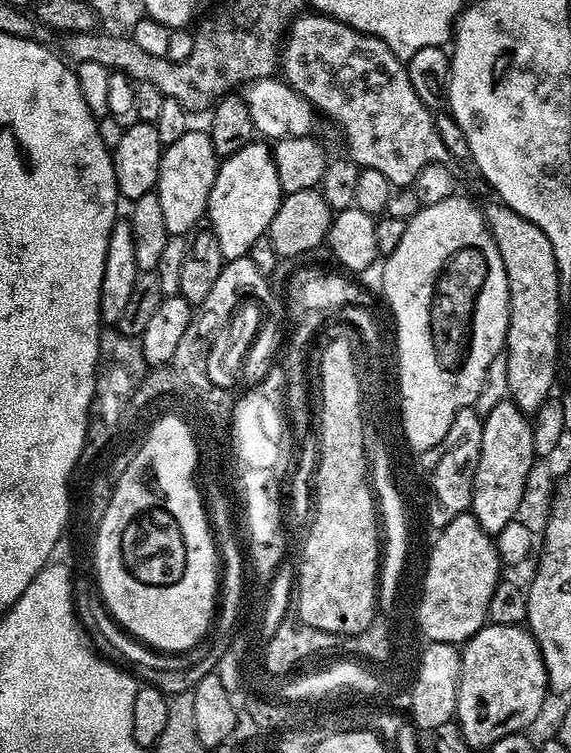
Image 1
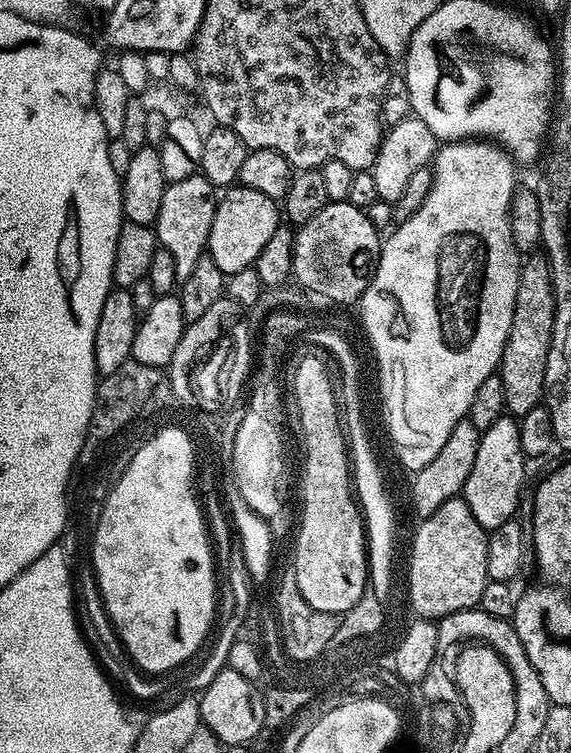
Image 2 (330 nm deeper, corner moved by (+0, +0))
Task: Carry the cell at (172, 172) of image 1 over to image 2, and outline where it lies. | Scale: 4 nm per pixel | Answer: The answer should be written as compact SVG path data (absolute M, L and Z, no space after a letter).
M199 174L182 178L182 182L174 182L165 187L162 194L162 206L158 210L154 227L159 247L170 250L170 255L174 257L177 281L182 282L190 278L190 270L194 270L198 258L206 255L210 226L214 222L217 203L217 189Z

